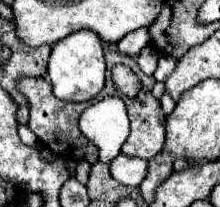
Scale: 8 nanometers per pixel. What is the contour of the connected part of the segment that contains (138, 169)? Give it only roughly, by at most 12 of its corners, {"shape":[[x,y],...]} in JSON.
{"shape":[[119,154],[111,176],[125,186],[139,186],[147,160]]}

